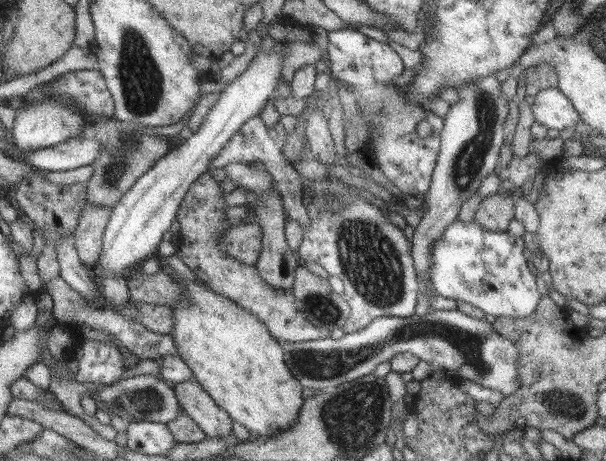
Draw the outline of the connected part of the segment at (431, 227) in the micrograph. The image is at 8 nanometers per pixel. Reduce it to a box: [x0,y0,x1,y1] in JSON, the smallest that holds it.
[410,75,509,302]

